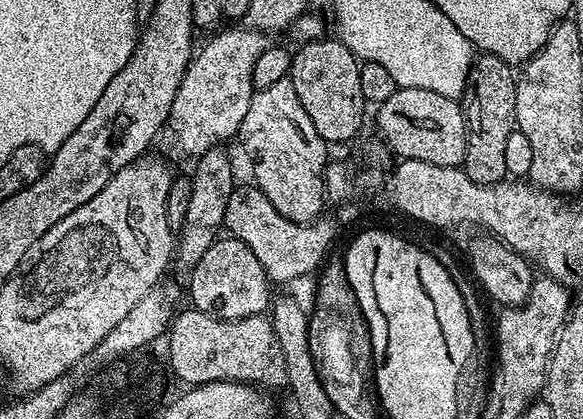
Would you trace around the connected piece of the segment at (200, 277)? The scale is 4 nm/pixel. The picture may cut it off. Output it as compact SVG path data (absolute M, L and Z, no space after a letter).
M230 234L214 240L209 250L201 254L201 262L197 262L195 267L190 269L189 276L191 276L190 307L222 320L264 315L273 300L272 285L256 255L245 242Z

